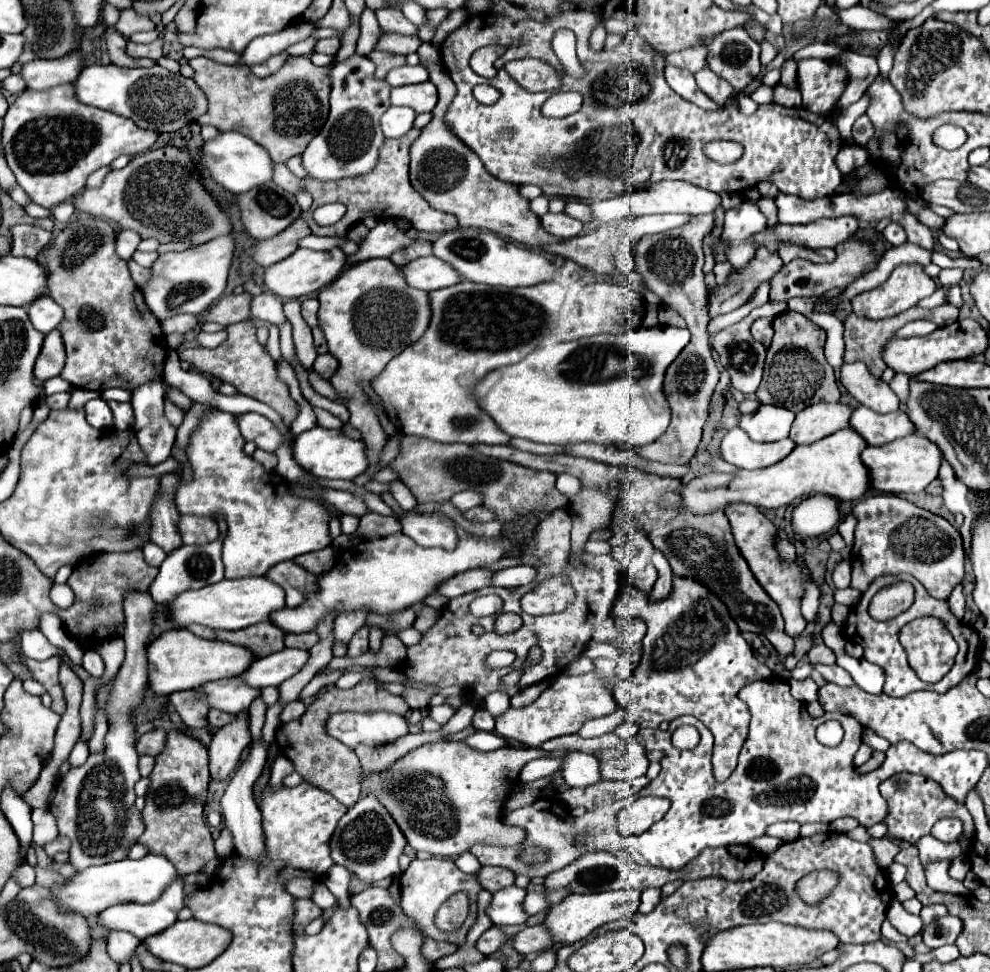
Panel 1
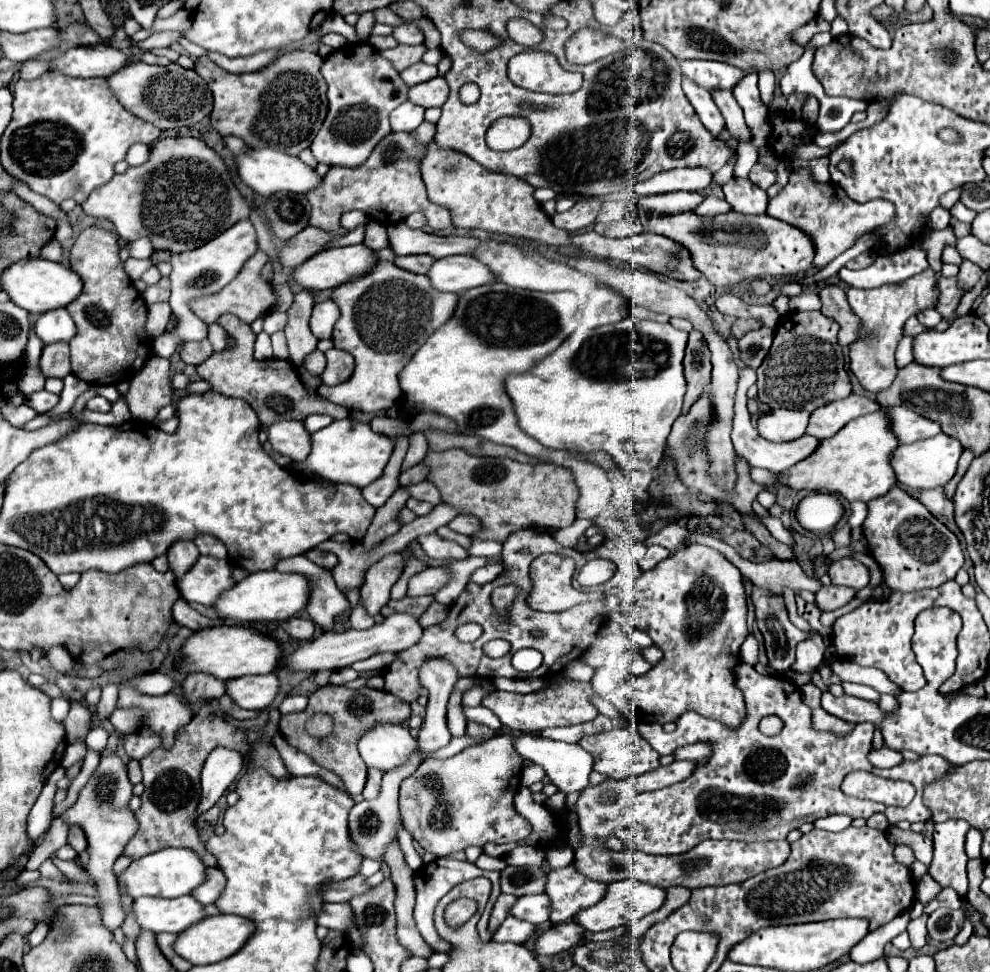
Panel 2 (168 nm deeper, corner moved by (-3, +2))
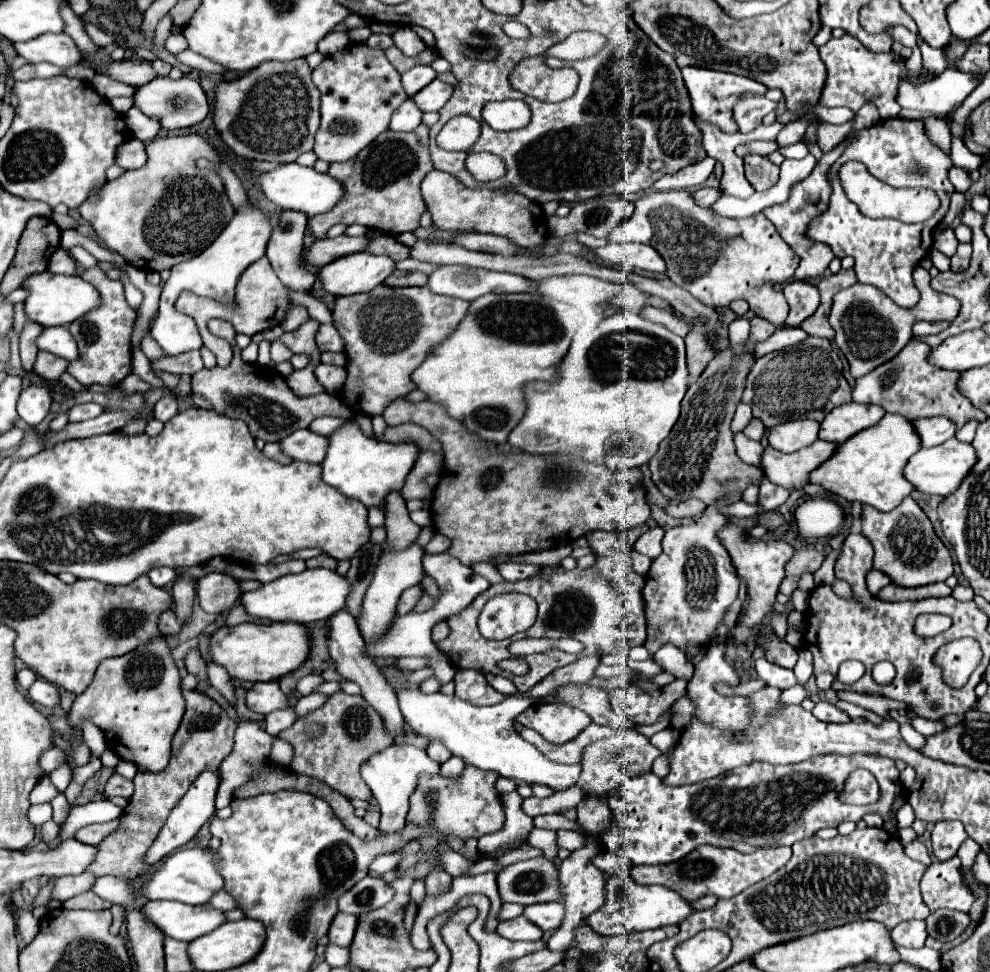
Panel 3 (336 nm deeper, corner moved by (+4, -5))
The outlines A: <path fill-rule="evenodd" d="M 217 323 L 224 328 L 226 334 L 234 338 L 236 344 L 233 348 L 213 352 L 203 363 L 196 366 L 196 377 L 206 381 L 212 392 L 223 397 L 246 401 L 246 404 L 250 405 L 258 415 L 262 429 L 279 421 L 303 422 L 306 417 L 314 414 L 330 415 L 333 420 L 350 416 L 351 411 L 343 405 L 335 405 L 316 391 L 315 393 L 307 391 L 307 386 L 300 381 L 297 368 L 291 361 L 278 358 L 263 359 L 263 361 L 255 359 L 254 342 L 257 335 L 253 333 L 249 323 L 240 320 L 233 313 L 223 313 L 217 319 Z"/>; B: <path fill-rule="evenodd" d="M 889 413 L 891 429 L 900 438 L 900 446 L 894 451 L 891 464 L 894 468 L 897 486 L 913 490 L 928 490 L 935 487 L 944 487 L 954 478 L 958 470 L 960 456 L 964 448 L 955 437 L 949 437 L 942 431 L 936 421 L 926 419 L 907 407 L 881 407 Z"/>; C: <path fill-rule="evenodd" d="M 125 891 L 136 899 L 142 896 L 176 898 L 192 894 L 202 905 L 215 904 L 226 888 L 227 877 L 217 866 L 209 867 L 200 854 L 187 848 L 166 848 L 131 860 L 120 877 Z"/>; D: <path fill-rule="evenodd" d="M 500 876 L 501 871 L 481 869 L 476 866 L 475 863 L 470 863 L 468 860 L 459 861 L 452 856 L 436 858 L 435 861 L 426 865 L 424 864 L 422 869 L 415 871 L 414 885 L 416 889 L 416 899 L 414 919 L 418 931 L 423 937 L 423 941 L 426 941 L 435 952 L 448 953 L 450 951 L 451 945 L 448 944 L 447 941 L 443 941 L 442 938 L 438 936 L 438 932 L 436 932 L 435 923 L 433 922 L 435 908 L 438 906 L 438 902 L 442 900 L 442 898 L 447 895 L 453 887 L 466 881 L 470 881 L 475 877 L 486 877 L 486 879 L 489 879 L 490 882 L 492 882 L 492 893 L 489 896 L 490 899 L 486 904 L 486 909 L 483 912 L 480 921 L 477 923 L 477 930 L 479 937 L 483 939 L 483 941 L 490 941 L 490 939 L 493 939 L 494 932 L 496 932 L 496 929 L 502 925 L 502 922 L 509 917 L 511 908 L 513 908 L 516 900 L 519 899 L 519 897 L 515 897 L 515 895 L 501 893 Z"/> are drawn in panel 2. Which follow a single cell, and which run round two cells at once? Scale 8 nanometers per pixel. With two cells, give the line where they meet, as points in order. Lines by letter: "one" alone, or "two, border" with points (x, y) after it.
A: one
B: two, border (942, 432), (922, 440), (901, 444)
C: two, border (210, 867), (206, 880), (190, 893)
D: two, border (501, 894), (497, 897), (488, 918), (488, 928), (493, 933)

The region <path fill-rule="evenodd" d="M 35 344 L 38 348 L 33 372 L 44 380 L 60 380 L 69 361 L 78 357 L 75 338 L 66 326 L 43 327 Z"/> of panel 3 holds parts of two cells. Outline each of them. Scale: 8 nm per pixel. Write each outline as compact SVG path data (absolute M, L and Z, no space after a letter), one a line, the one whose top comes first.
M66 326L43 327L35 344L38 351L50 352L68 361L78 357L76 340Z
M38 351L33 372L44 380L60 380L61 375L66 371L69 361L55 356L50 352Z

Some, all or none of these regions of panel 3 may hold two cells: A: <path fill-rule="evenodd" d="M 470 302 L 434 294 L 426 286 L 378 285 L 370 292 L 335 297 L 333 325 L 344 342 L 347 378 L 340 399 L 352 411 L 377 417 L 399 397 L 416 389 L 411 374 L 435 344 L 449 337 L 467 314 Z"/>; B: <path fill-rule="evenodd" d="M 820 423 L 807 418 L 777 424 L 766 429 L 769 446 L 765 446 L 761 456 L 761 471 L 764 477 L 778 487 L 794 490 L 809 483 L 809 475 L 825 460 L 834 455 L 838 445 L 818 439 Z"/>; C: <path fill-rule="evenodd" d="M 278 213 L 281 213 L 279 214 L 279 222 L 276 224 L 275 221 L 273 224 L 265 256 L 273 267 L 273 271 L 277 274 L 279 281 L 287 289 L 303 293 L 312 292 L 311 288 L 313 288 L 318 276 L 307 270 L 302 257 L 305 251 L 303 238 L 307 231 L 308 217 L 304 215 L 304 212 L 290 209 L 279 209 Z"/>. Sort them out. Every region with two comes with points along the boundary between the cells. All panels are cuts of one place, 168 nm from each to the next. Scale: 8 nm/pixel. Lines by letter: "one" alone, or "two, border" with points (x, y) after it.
A: one
B: two, border (817, 439), (804, 447), (790, 452), (769, 446)
C: one

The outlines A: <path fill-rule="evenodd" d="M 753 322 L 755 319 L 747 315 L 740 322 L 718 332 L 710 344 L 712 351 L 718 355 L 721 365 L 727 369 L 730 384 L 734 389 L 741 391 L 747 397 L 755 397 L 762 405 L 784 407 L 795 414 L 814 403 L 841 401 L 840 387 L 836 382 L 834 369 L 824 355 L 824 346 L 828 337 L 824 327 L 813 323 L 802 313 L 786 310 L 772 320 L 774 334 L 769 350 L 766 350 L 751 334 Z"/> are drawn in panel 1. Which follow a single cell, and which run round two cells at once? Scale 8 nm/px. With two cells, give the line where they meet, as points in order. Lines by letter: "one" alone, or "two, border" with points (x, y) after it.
A: two, border (766, 350), (763, 372), (753, 396)

